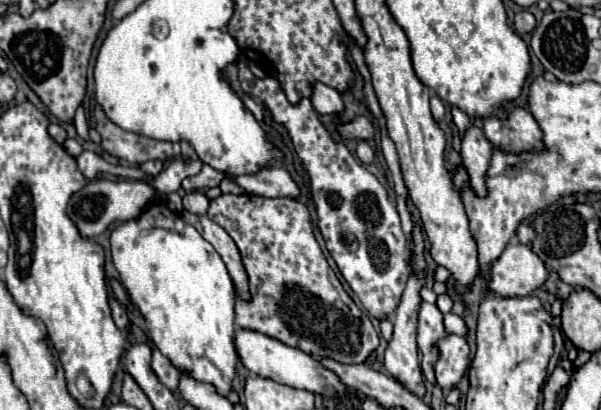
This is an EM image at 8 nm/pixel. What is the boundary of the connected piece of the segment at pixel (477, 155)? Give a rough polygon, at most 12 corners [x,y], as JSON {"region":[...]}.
{"region":[[471,124],[461,158],[475,194],[487,194],[485,172],[493,146]]}

